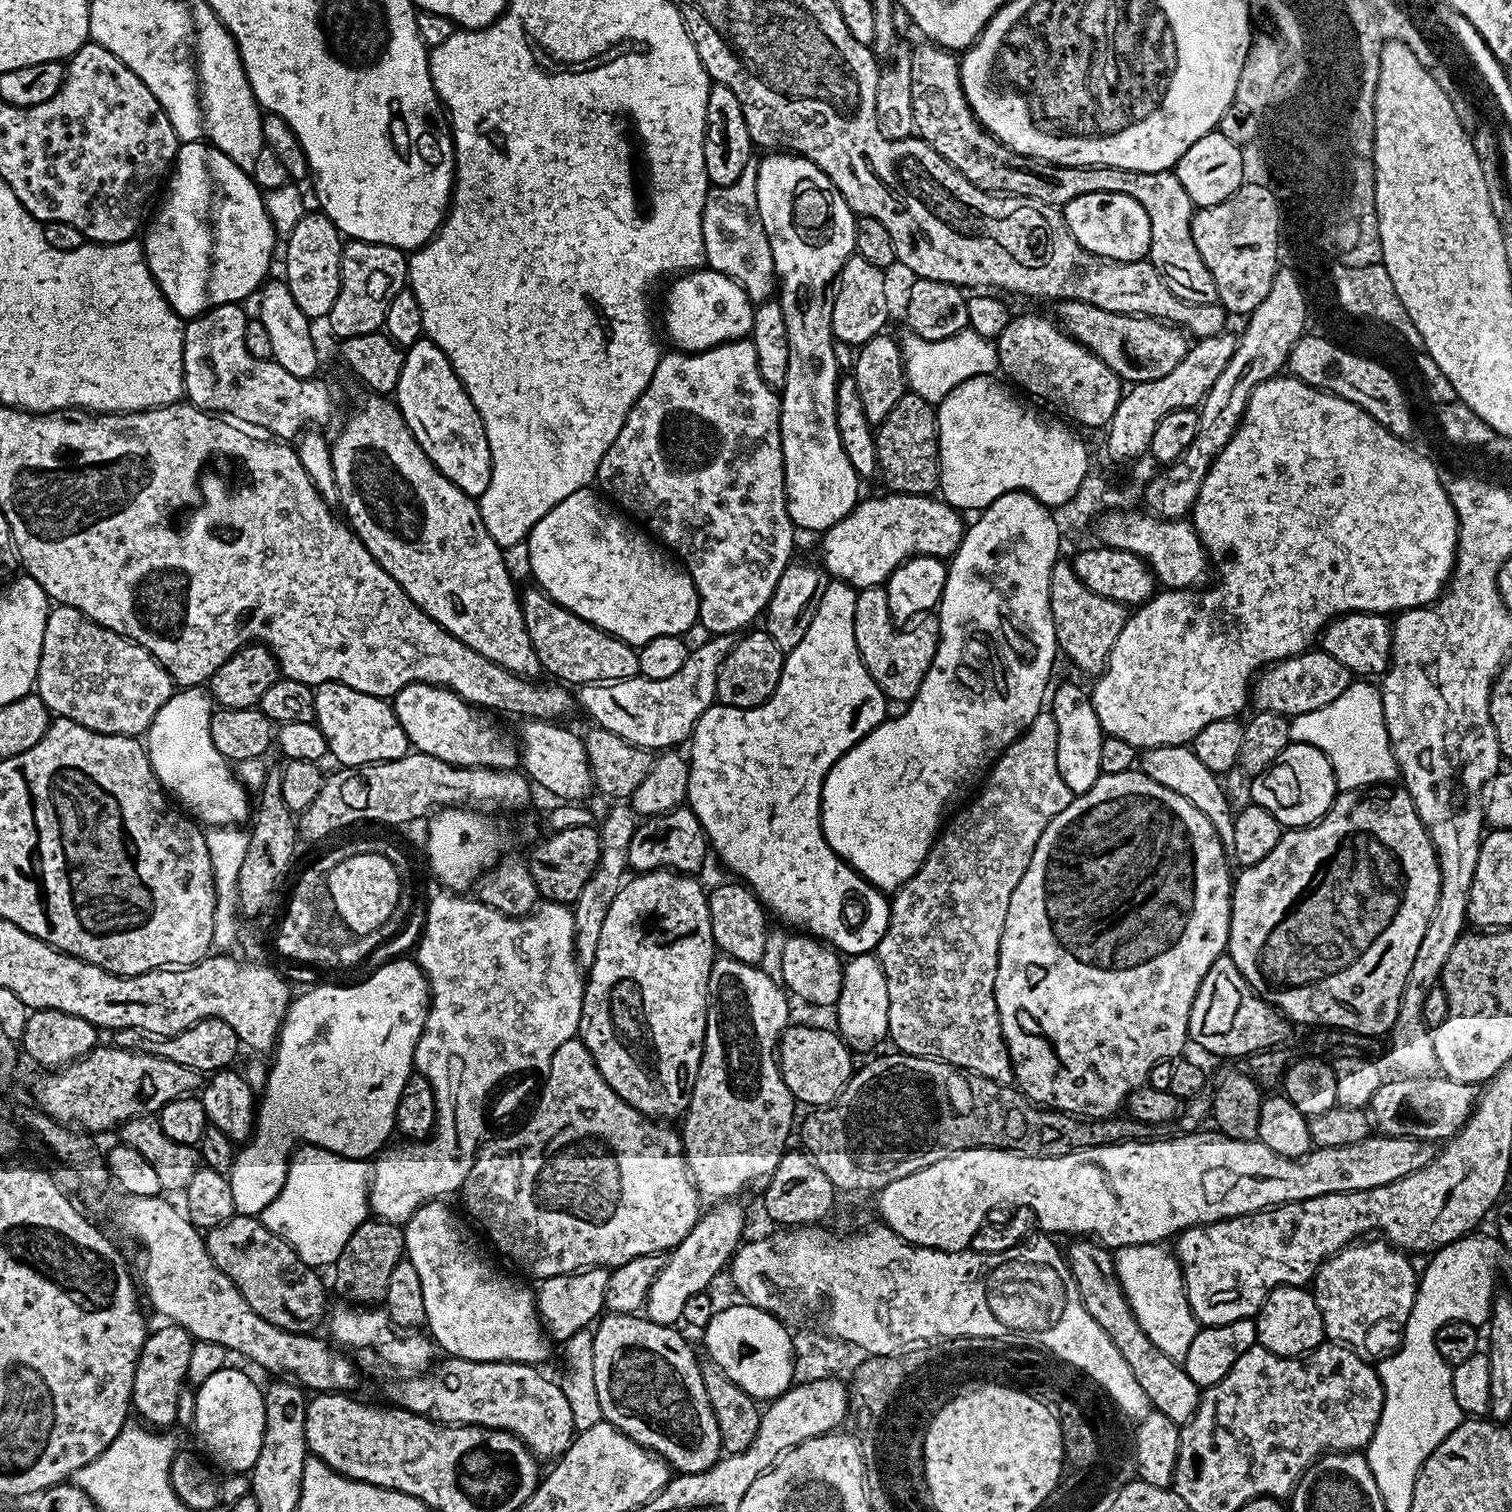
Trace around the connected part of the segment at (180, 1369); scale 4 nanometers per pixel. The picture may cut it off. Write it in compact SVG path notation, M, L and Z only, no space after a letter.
M168 1322L160 1328L149 1331L140 1351L132 1387L131 1411L136 1412L145 1425L156 1430L168 1430L176 1424L178 1396L186 1389L188 1367L192 1353L193 1338L184 1328Z

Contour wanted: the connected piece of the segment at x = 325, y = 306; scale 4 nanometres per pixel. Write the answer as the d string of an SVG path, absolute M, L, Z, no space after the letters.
M319 210L305 211L303 218L298 222L298 226L294 226L294 230L286 238L285 246L282 248L282 256L284 252L284 273L283 279L286 281L288 289L294 294L294 300L298 302L298 308L302 310L302 314L306 314L309 321L316 322L316 319L327 318L330 310L334 306L334 298L338 298L338 290L340 289L340 271L342 270L342 250L345 241L342 234L337 230L335 222L325 216Z

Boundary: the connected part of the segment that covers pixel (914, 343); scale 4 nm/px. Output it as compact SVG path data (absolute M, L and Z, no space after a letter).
M971 330L959 332L945 340L923 340L911 334L905 337L905 340L902 340L902 351L907 387L926 398L926 402L933 406L939 405L944 396L954 390L954 386L975 376L993 375L1000 363L995 343Z

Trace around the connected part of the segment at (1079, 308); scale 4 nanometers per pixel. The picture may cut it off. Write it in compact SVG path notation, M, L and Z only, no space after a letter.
M1061 300L1058 307L1058 320L1064 331L1102 358L1102 362L1106 362L1106 366L1110 366L1110 370L1129 385L1165 377L1186 358L1190 347L1184 329L1169 324L1167 320L1157 320L1155 316L1131 316L1125 312L1098 310L1098 306L1090 306L1090 302L1077 300Z

